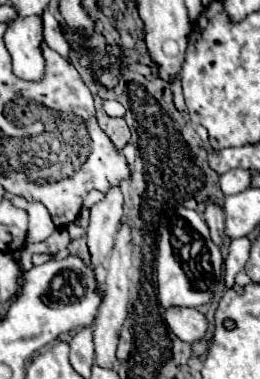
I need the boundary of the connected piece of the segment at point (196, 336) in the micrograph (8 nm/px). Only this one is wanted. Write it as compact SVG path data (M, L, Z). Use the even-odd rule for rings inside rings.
M172 306L166 310L166 322L170 330L188 344L194 344L196 340L200 340L208 330L208 322L204 314L200 314L196 308Z

